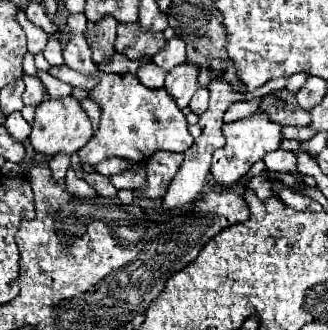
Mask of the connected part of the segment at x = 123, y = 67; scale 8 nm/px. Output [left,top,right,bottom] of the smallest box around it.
[96,54,150,74]

